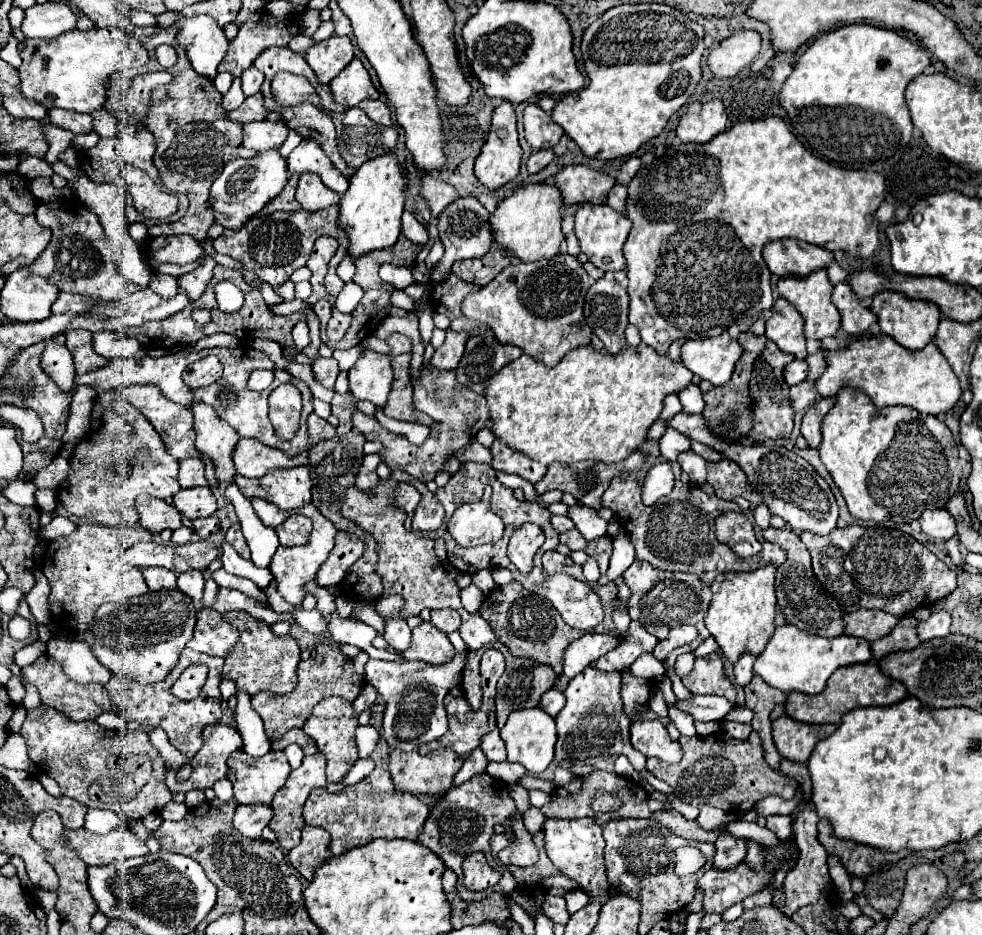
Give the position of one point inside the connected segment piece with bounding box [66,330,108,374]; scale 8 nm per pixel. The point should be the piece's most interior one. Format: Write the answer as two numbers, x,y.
79,342

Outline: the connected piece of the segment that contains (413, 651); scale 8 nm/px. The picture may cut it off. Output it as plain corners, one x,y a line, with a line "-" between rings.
422,622
412,630
412,642
402,654
406,660
424,660
428,664
444,664
454,658
454,646
448,636
434,624

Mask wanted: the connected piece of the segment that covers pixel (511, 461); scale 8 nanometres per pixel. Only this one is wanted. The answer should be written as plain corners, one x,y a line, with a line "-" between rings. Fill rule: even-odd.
494,440
490,450
492,450
492,456
494,456
492,466
496,470
504,470
508,474
518,474
518,476
522,476
524,480
528,480
532,484
540,482
544,478
544,474
546,474
546,466
544,464
534,462
532,458
508,448
500,440

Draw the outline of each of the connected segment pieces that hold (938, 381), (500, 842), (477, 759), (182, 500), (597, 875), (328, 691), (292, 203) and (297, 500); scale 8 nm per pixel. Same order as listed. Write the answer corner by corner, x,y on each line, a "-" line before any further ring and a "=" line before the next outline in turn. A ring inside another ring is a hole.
864,334
842,350
822,350
826,356
826,370
814,382
820,396
836,396
840,388
856,388
862,390
876,408
908,406
920,414
942,416
954,408
962,394
956,374
934,342
912,352
886,334
=
496,834
496,836
492,836
492,840
490,840
490,848
492,848
492,856
496,858
496,854
502,850
502,848
506,848
506,846
510,846
513,842
516,842
516,838
508,839
504,834
=
476,748
476,750
466,758
466,762
464,762
464,766
460,768
460,772
456,774
454,786
464,784
466,780
470,780
470,778
476,776
476,774
482,774
482,772
486,770
486,764
488,764
488,758
484,756
484,752
482,752
480,748
=
208,486
180,490
174,496
174,506
190,520
200,516
212,516
216,512
216,498
=
580,818
580,820
546,820
544,822
546,832
546,854
554,862
556,868
560,868
560,874
576,880
592,898
604,896
608,892
608,880
604,861
604,838
602,828
592,818
=
316,642
314,654
308,660
302,660
297,666
298,682
296,688
290,694
272,694
272,692
258,692
252,696
252,708
260,714
264,720
264,728
270,740
278,740
292,728
302,728
308,716
312,714
312,708
316,702
320,702
324,696
342,696
350,702
354,702
364,686
364,676
354,670
354,664
348,656
342,654
338,644
332,642
=
292,174
288,178
288,184
284,186
284,190
280,192
280,196
276,196
276,200
272,200
270,204
266,204
266,208
260,212
260,214
272,214
272,212
278,212
278,210
286,210
286,212
292,212
292,210
300,210
300,204
296,202
294,198
294,192
296,192
296,184
298,184
298,176
=
308,466
288,468
288,470
272,470
262,478
234,478
236,486
246,498
264,498
276,504
282,510
296,510
310,502
312,480

